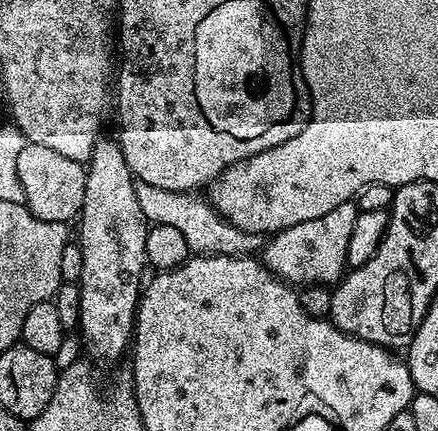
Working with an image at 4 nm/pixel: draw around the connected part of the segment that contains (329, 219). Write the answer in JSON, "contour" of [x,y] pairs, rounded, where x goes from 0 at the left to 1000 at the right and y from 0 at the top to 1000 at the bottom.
{"contour":[[[799,471],[767,478],[751,487],[751,497],[733,497],[733,506],[705,506],[705,515],[678,515],[678,524],[644,529],[607,559],[596,585],[600,613],[667,664],[763,664],[783,647],[795,619],[792,582],[801,575],[811,517],[820,508],[817,480]]]}

